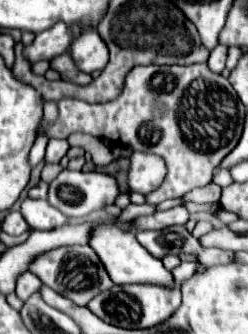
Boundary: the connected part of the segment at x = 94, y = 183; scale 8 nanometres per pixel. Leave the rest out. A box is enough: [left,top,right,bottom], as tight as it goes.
[48,170,116,218]

